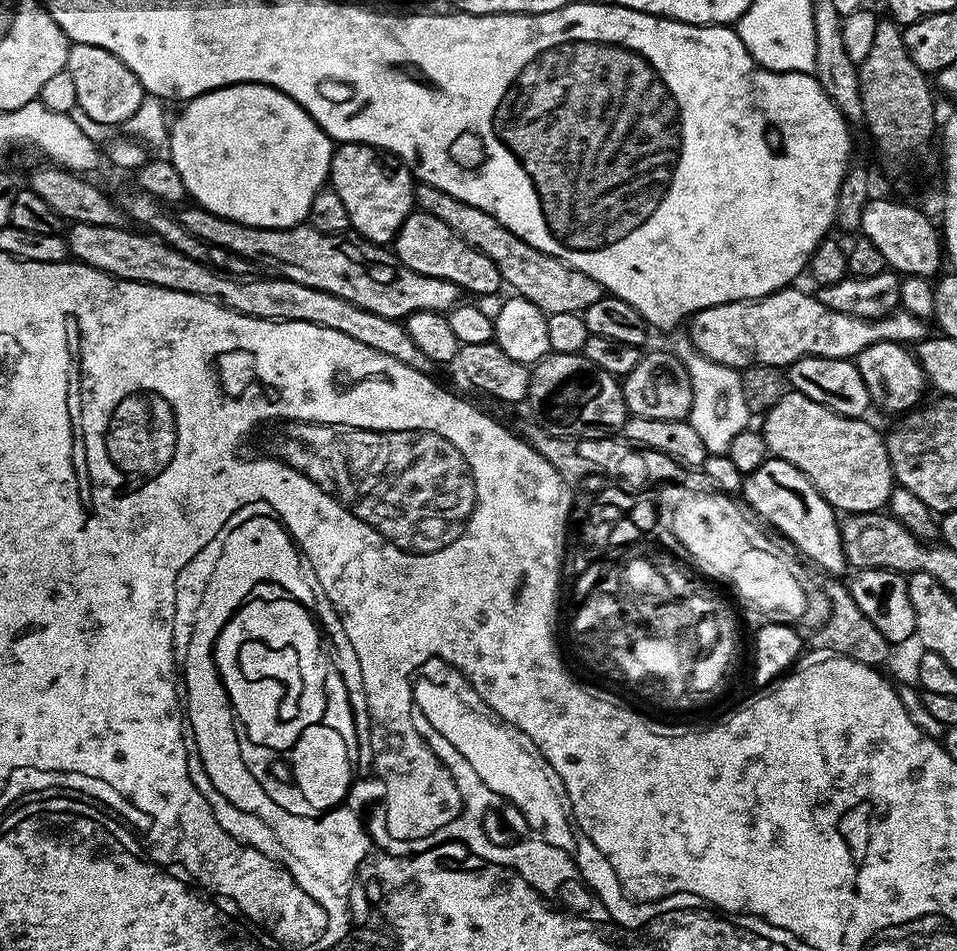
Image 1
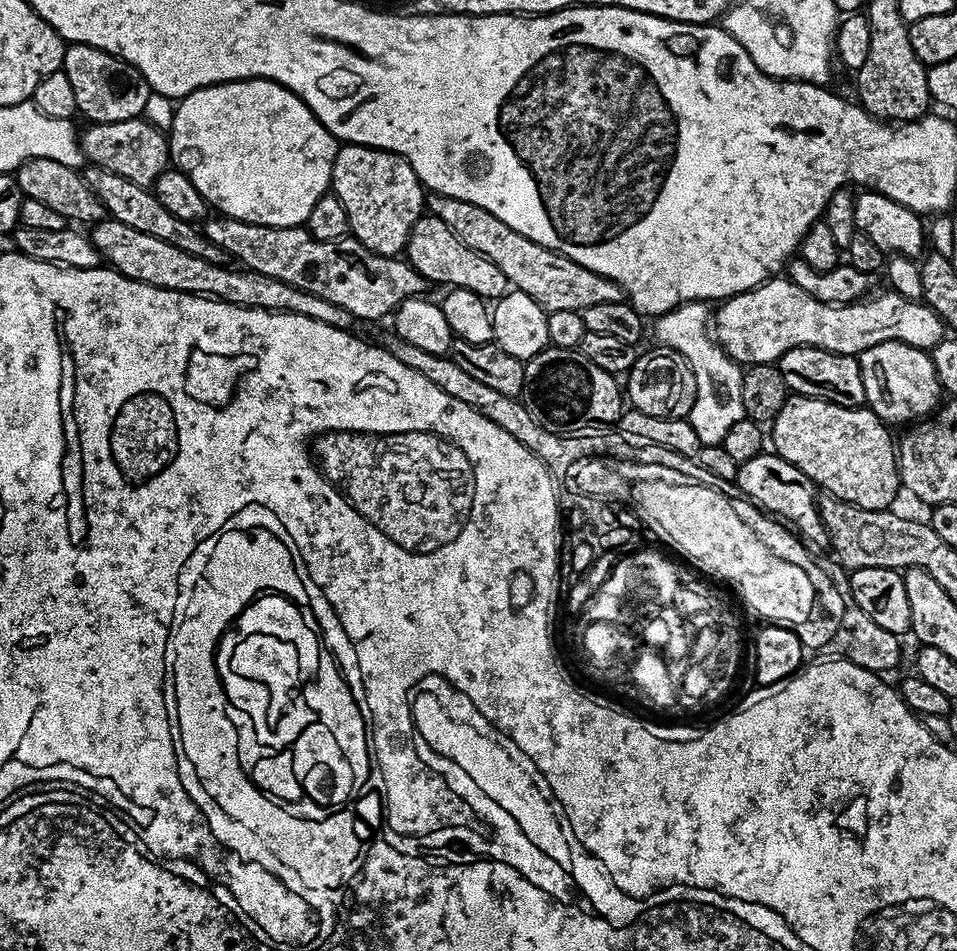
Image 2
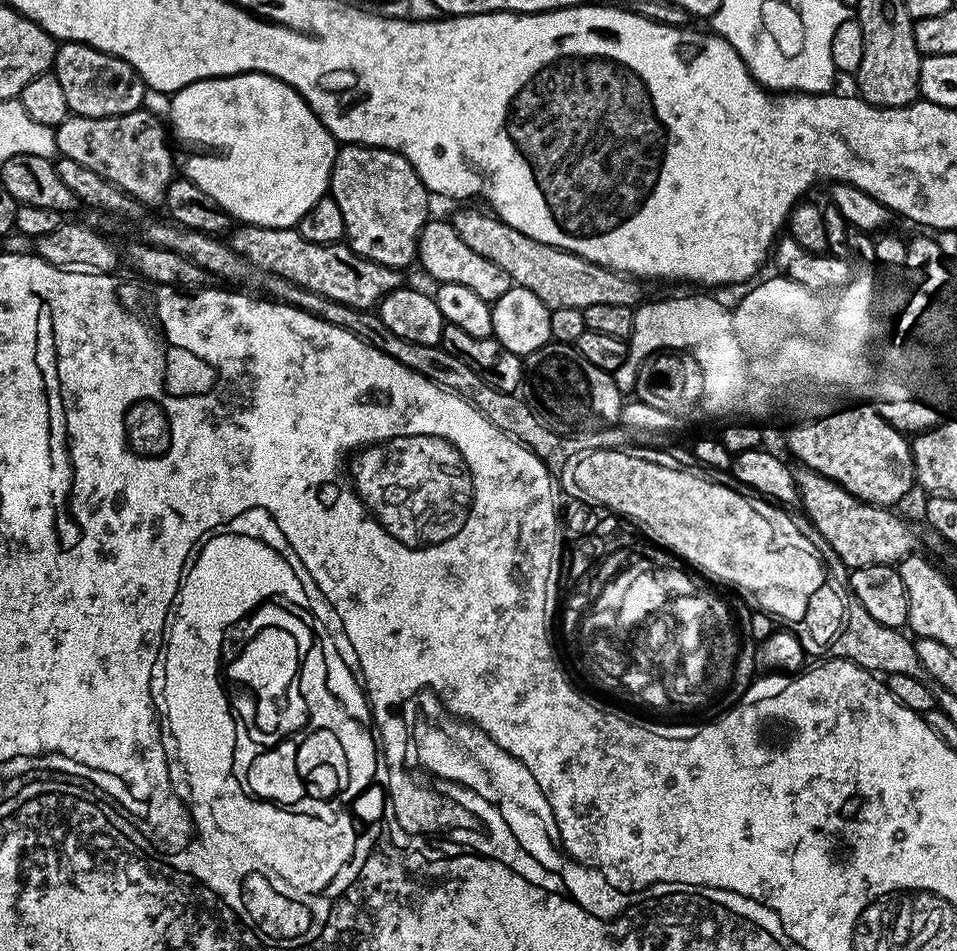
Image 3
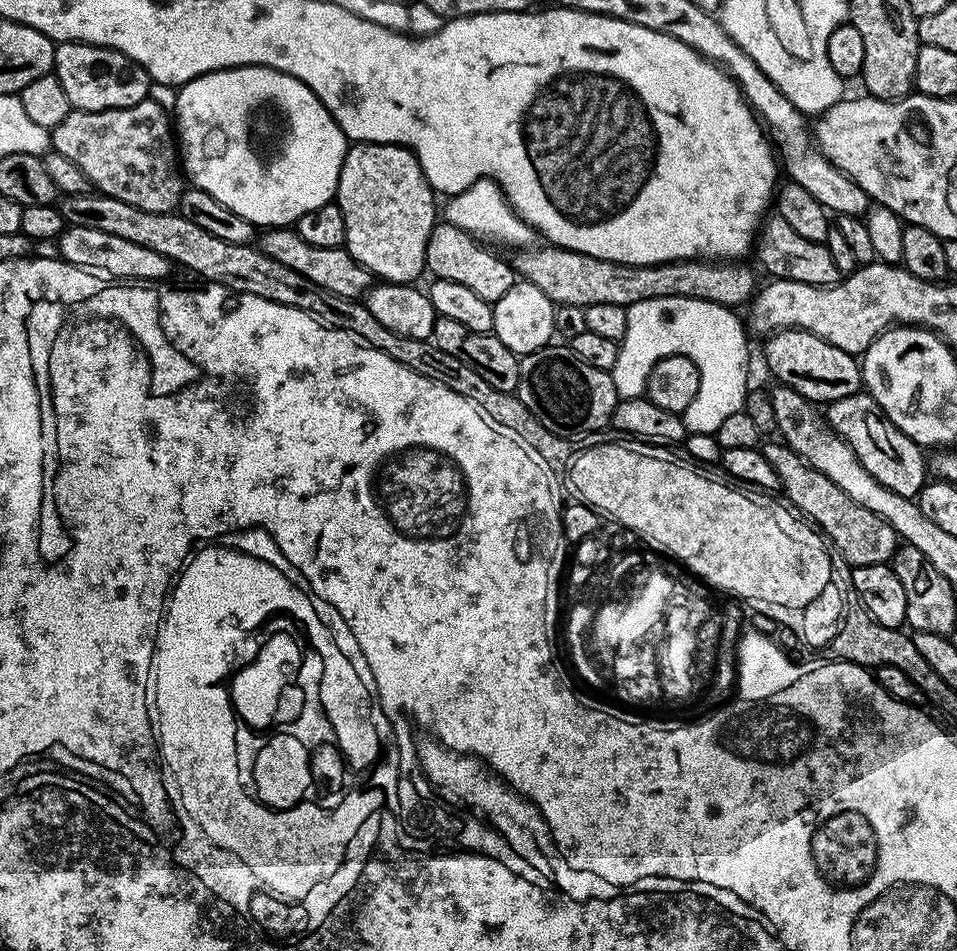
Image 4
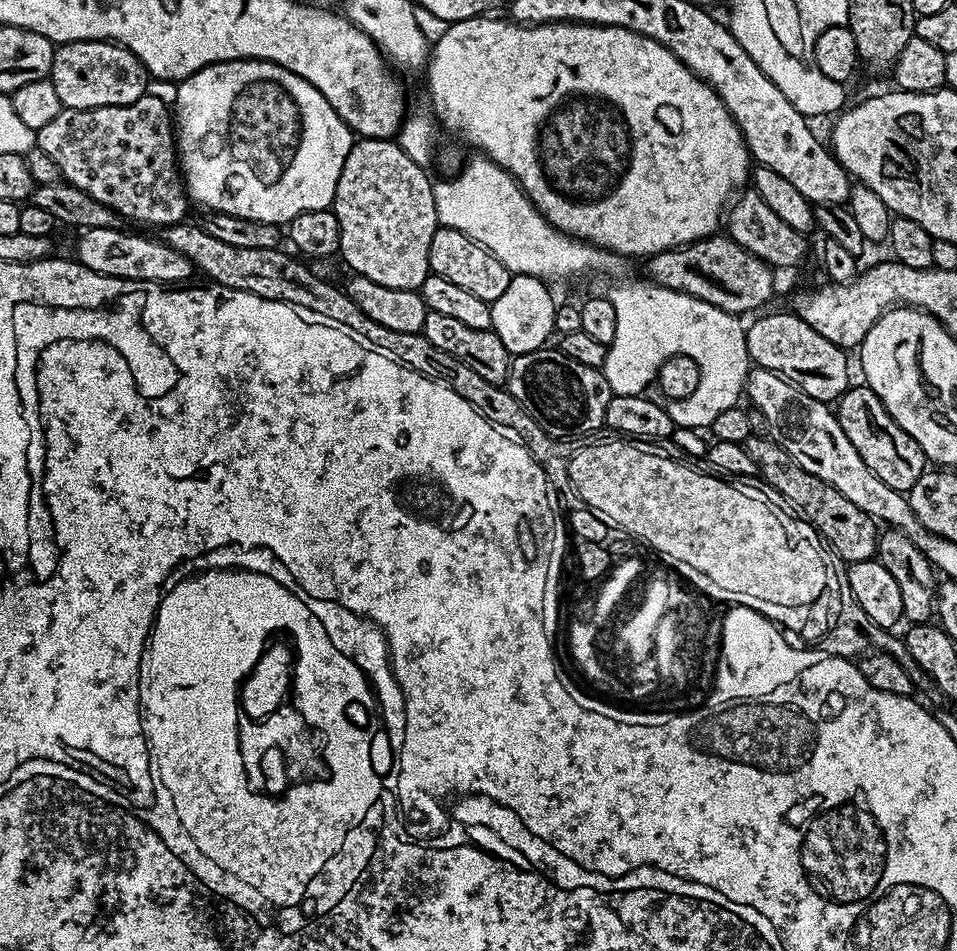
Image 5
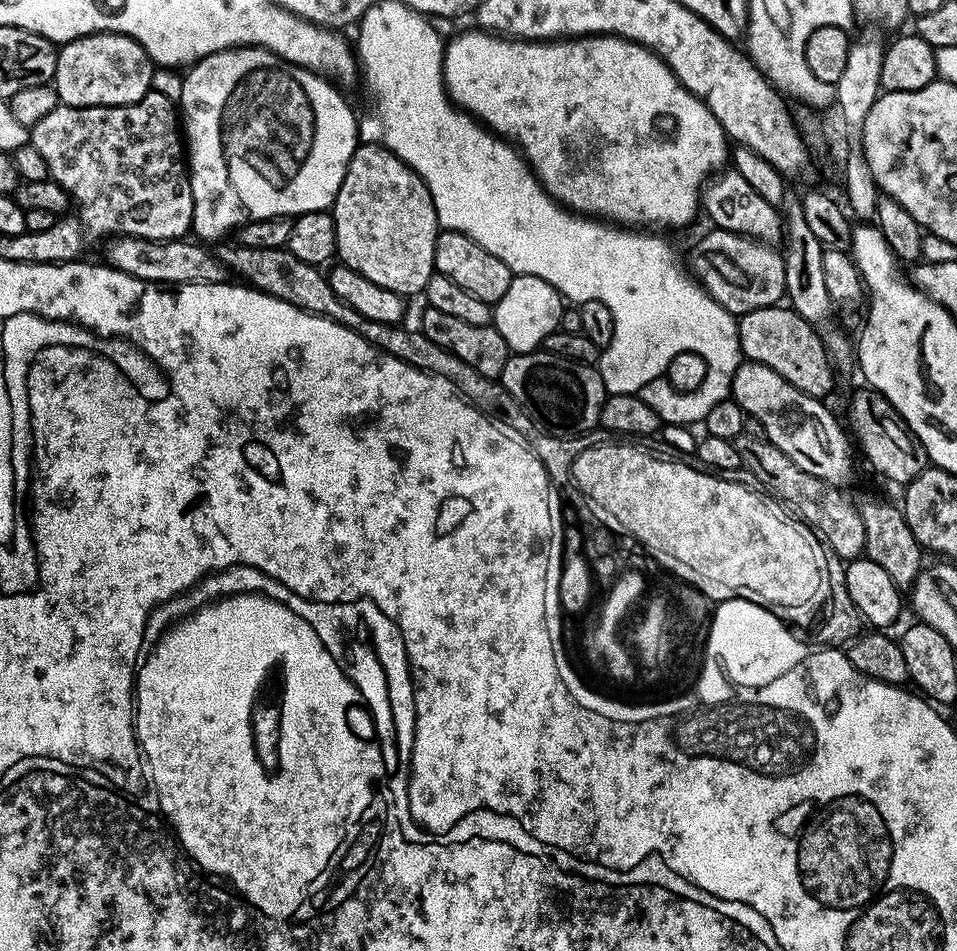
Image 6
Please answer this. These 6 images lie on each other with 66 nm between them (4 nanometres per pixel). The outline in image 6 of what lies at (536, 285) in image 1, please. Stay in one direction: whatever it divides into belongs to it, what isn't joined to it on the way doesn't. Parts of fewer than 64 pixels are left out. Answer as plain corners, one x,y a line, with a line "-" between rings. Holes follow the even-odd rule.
713,227
692,248
686,259
691,275
734,317
750,310
762,310
779,305
786,296
784,257
773,245
763,244
749,236

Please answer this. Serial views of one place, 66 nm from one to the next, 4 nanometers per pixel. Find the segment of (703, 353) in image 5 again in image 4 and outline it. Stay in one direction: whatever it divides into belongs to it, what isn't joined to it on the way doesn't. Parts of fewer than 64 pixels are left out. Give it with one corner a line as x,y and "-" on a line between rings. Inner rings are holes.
650,298
642,302
628,305
626,318
626,334
618,342
618,362
612,367
612,381
616,387
616,395
621,400
629,400
635,396
644,396
648,386
650,370
663,356
685,356
698,366
699,388
694,400
690,402
681,420
688,434
715,435
718,426
730,414
741,411
745,407
745,397
750,391
748,385
748,340
744,337
746,324
736,317
737,313
714,302
695,300
694,298

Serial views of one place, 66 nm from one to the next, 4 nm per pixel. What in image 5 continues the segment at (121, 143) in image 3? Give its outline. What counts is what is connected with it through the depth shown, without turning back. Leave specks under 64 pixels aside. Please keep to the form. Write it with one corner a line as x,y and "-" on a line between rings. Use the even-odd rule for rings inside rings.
145,94
134,104
105,108
65,108
36,133
36,142
58,162
65,181
87,189
92,180
92,196
114,209
117,217
125,216
136,224
156,224
157,229
187,217
190,197
178,159
174,116
158,97

